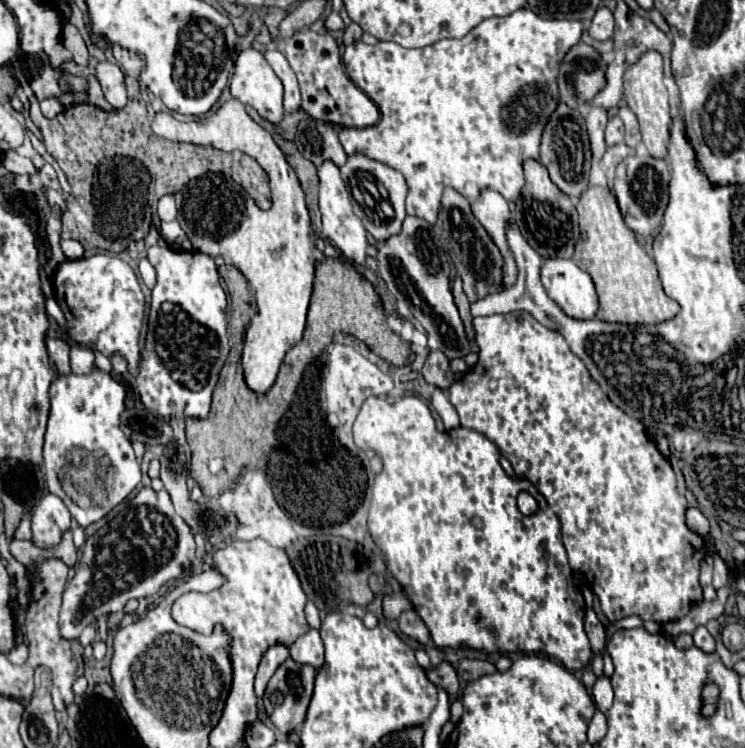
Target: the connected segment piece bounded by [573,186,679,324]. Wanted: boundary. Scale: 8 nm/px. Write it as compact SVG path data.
M589 186L577 204L581 242L575 248L573 260L581 270L587 270L595 282L599 310L597 318L621 324L659 324L679 312L679 304L671 300L659 282L657 266L651 256L639 246L633 230L627 228L615 196L609 188Z

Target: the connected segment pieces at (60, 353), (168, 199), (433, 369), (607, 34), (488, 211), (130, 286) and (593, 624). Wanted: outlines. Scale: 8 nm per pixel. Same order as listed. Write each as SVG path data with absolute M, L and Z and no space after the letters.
M47 340L47 350L49 350L49 356L51 360L55 362L55 368L59 374L71 374L71 368L69 368L69 346L63 342L63 340Z
M163 196L159 200L159 218L169 222L169 220L175 220L177 216L177 206L175 206L175 198L173 196Z
M431 352L425 366L423 366L423 376L427 380L427 384L447 390L453 382L455 382L455 374L449 368L449 360L445 354L441 352Z
M601 6L591 20L589 36L595 40L609 40L613 36L613 26L615 26L613 12L607 6Z
M483 188L471 208L473 208L475 218L485 226L485 230L491 234L491 238L495 238L495 242L499 242L499 250L503 250L503 258L505 258L503 272L507 274L507 286L511 286L513 280L517 278L517 268L515 268L515 260L511 258L507 240L503 238L503 230L507 226L507 214L511 214L507 200L499 192Z
M95 254L81 260L65 260L55 272L55 296L67 308L71 336L83 344L95 344L105 356L121 354L129 362L129 372L137 376L139 334L145 312L145 298L133 268L111 254Z
M587 610L587 614L585 614L585 632L587 632L587 638L589 638L589 642L591 642L593 652L595 652L595 654L603 652L603 650L605 650L605 640L607 640L607 636L605 636L603 624L599 622L599 618L597 618L597 614L595 614L593 610Z

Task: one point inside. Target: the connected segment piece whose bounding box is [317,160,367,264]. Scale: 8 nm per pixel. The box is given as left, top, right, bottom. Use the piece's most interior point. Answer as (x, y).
(340, 225)

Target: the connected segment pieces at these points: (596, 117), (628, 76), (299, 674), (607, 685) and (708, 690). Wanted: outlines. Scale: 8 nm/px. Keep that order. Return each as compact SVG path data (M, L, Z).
M591 108L591 112L585 118L587 124L587 132L589 132L589 142L591 142L591 152L593 152L593 160L601 160L601 156L605 154L605 140L603 140L603 130L607 124L607 112L603 108Z
M647 50L627 72L625 72L625 100L635 112L641 134L643 134L643 144L647 146L649 154L653 158L665 158L667 156L667 138L669 138L669 96L667 88L663 84L663 60L661 54L655 50Z
M287 658L279 670L273 674L265 688L265 710L271 718L271 722L281 730L281 732L291 732L293 728L303 724L311 694L313 694L313 680L315 680L315 668L309 664L299 664L293 658Z
M601 678L601 680L595 682L595 686L593 686L591 692L593 692L593 700L595 700L597 708L601 712L607 712L611 708L611 704L613 704L613 688L611 688L611 682Z
M707 684L703 690L703 714L713 714L715 704L717 704L717 690L715 690L715 686Z

